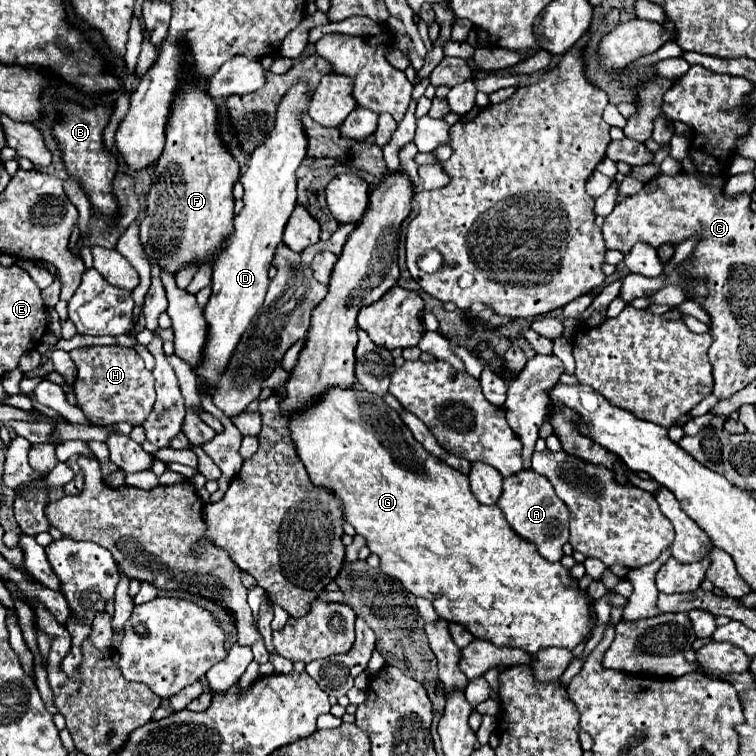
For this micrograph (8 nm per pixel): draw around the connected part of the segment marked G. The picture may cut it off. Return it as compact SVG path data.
M363 389L331 391L331 395L327 395L327 399L323 399L323 403L319 403L319 407L315 407L315 411L307 411L307 415L299 415L299 419L295 419L295 423L291 423L291 435L295 435L295 445L299 447L299 457L301 457L303 465L309 473L309 479L315 485L325 485L325 487L331 487L335 491L335 495L341 499L341 507L345 511L345 521L349 521L355 527L355 531L367 539L367 547L371 549L371 553L379 555L383 573L399 579L403 583L403 587L407 587L415 597L429 599L441 619L467 627L473 637L487 639L495 645L521 647L521 649L531 651L531 653L537 653L537 651L547 649L547 647L563 647L563 649L571 651L581 641L587 641L591 637L595 621L591 619L589 595L585 595L585 591L581 591L579 585L573 583L569 569L563 567L561 563L551 563L551 561L543 559L539 555L535 543L525 541L507 525L507 521L505 521L505 517L497 505L491 505L491 507L481 505L469 489L469 477L455 471L453 467L449 467L443 459L427 453L423 449L423 445L417 443L413 439L413 435L407 431L407 427L403 425L403 421L397 415L397 411L387 407L383 403L383 399L371 395L369 391L363 391Z

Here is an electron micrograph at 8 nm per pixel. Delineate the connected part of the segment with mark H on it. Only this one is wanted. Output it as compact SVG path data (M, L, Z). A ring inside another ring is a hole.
M81 347L73 349L71 359L77 365L77 379L73 391L79 401L79 409L93 425L115 425L129 421L131 425L141 425L151 413L155 403L153 375L145 369L143 359L135 349L129 347Z

